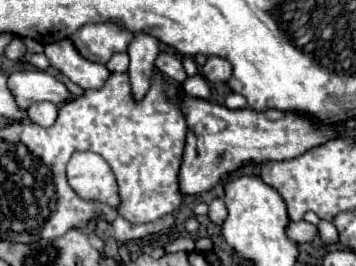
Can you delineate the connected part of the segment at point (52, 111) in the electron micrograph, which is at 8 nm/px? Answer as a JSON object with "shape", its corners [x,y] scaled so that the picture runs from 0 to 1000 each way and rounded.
{"shape":[[[98,383],[76,406],[81,451],[110,474],[143,474],[160,451],[166,406],[149,383]]]}

